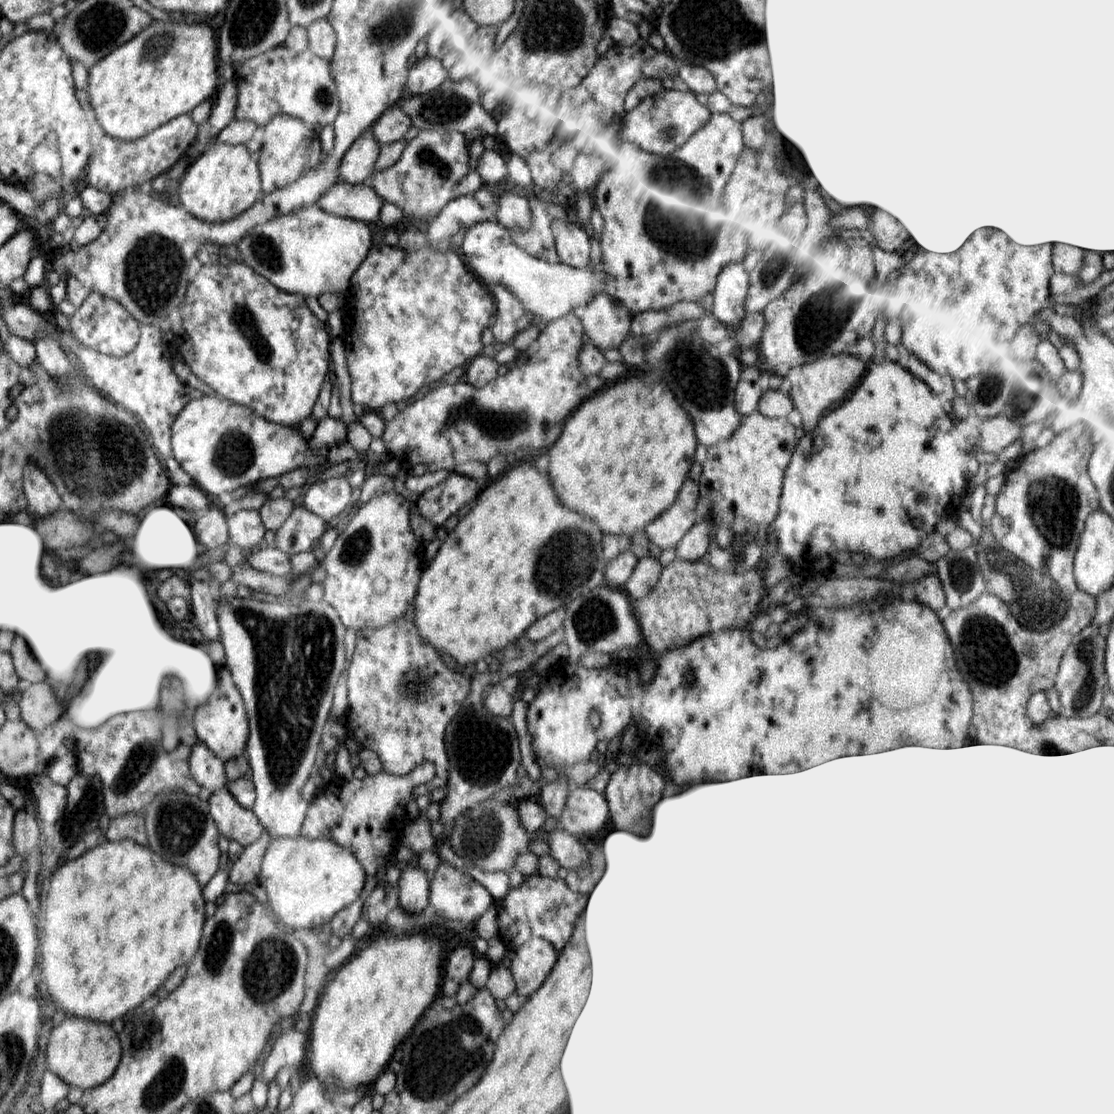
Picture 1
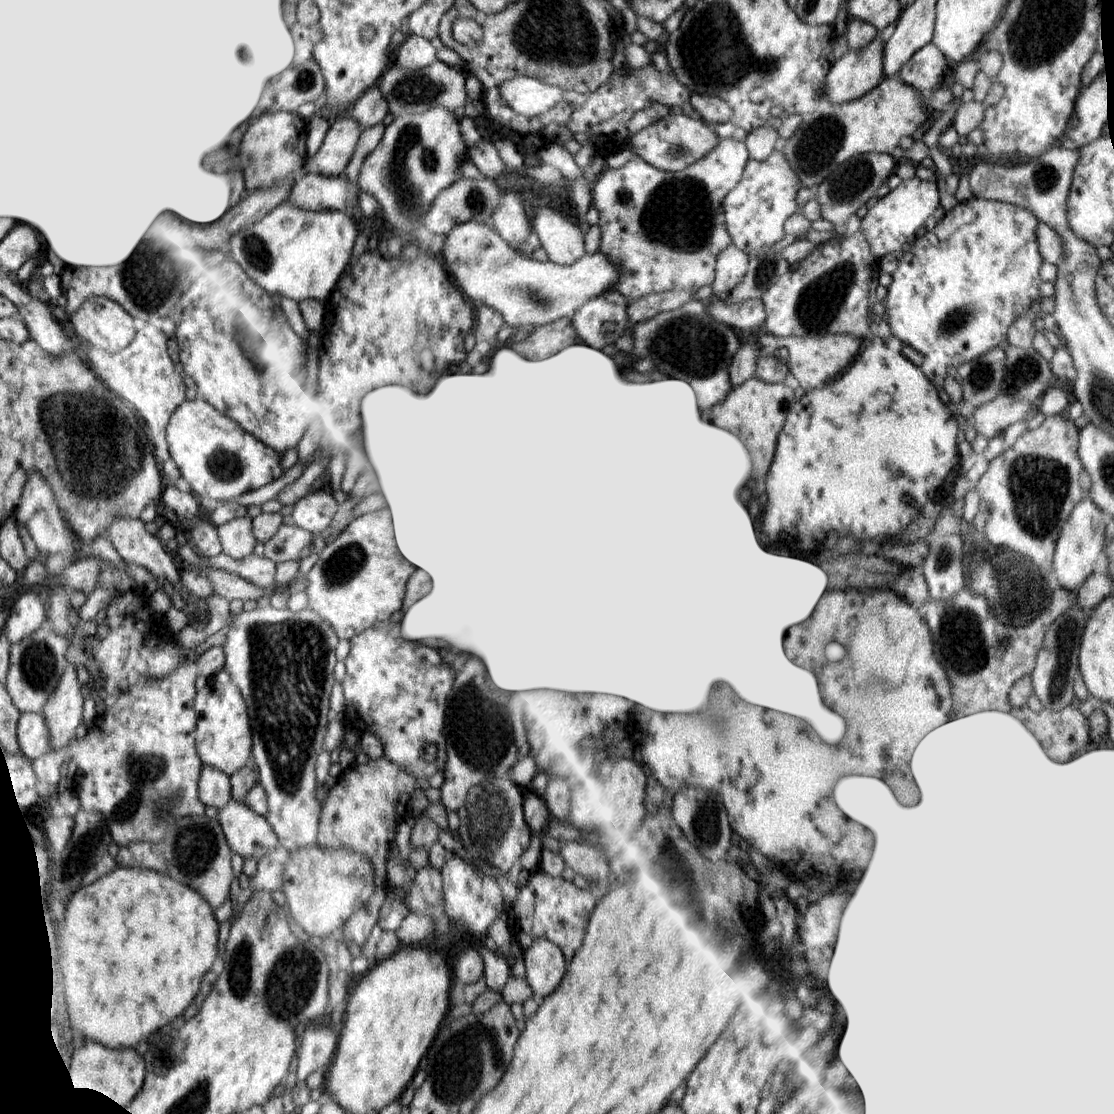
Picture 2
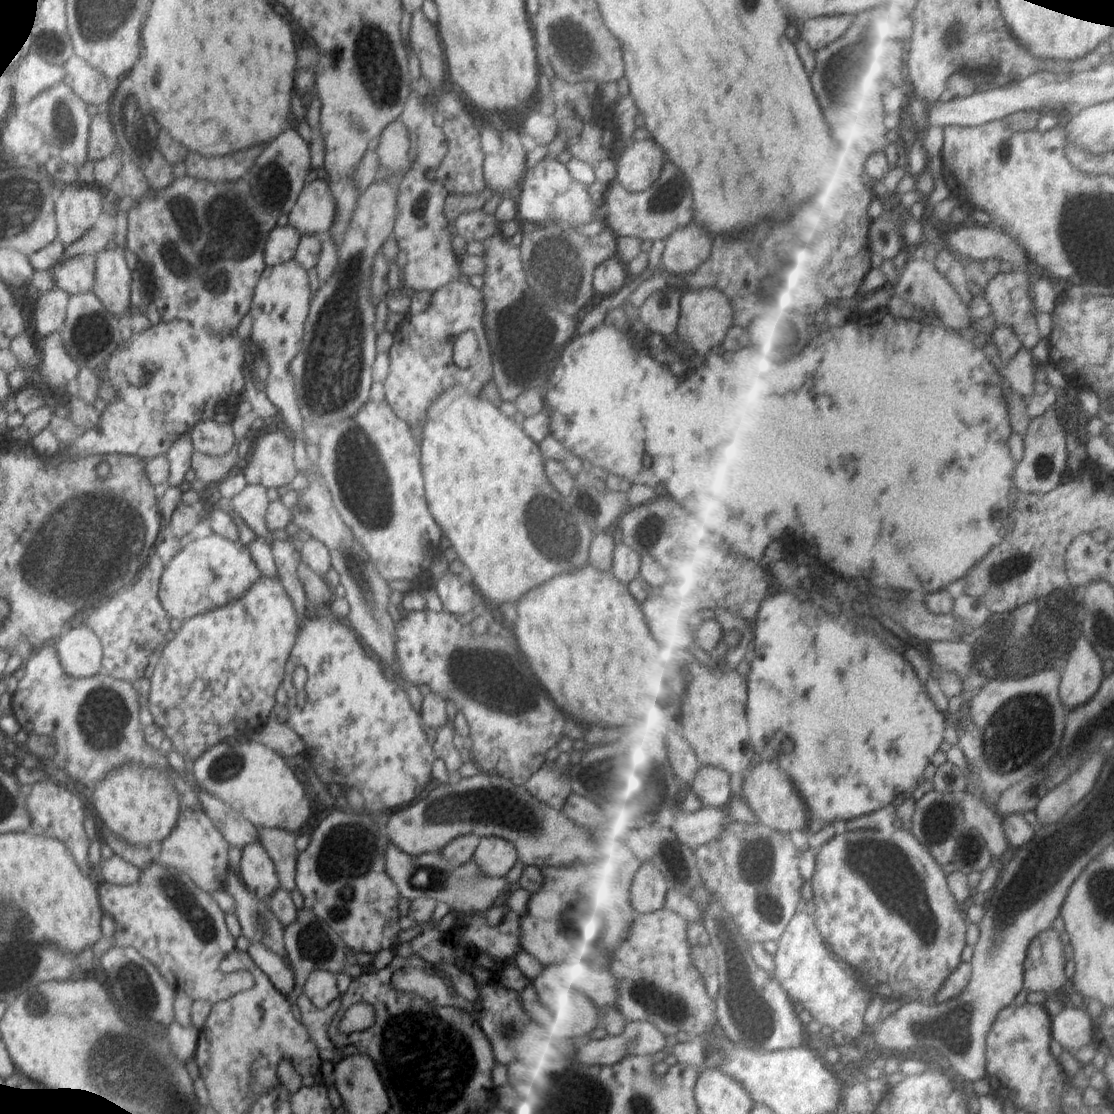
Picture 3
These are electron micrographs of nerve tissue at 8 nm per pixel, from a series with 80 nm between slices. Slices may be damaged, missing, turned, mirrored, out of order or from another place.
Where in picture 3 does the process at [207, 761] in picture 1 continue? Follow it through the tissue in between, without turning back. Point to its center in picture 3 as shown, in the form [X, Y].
[285, 241]

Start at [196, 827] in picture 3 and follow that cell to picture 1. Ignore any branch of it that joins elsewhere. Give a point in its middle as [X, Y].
[287, 153]

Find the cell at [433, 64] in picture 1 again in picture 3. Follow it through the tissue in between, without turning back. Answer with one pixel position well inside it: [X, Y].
[322, 987]

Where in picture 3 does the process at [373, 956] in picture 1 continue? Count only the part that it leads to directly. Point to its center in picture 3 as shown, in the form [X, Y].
[484, 26]

